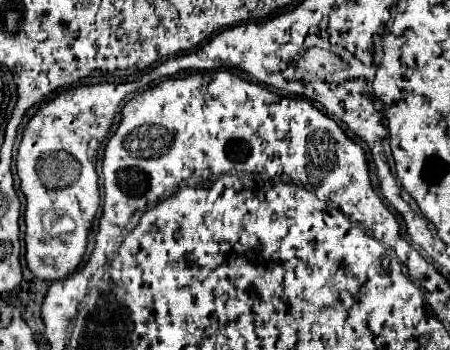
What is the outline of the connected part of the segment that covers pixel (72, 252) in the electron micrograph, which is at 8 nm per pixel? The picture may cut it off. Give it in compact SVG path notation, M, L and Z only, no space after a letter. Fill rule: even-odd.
M200 49L196 53L168 59L132 83L90 83L62 91L30 117L18 147L16 169L20 189L26 197L26 263L34 277L44 281L64 279L78 267L86 253L90 221L100 203L96 155L120 101L126 95L182 69L206 69Z

